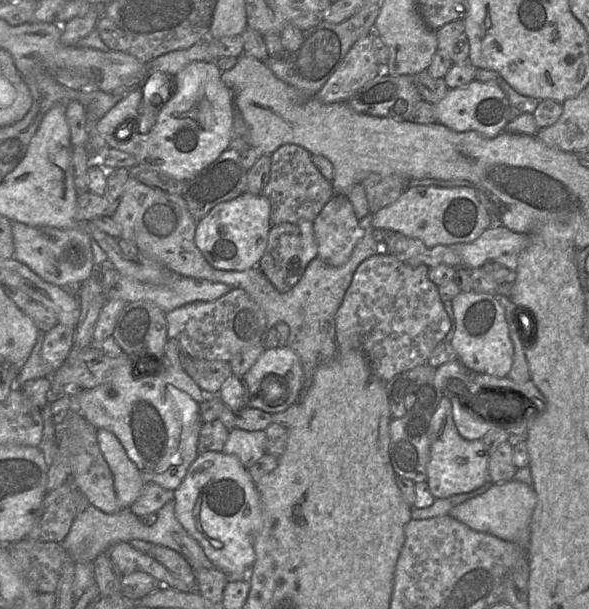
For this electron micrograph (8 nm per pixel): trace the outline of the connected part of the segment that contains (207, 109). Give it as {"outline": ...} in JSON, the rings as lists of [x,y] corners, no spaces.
{"outline":[[[205,60],[194,61],[178,70],[177,73],[169,75],[169,80],[174,84],[173,91],[168,100],[157,110],[149,133],[141,133],[137,128],[143,100],[143,93],[139,87],[123,94],[121,100],[99,119],[97,130],[109,147],[132,154],[139,165],[157,168],[180,180],[190,180],[215,161],[230,145],[234,94],[222,81],[221,73],[216,60]]]}

